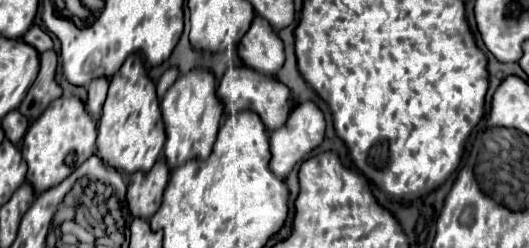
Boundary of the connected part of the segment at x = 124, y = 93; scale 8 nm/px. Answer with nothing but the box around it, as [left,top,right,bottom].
[97,53,165,173]

